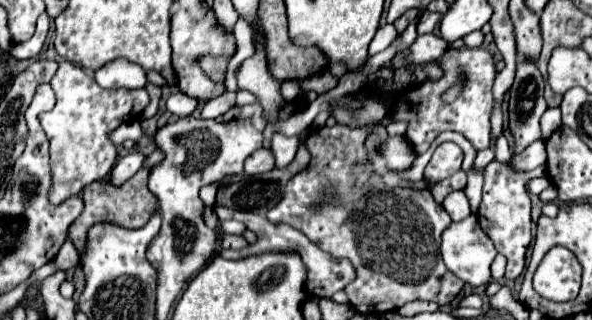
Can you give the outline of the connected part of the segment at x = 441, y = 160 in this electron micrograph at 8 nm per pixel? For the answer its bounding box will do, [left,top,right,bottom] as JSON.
[425,143,463,181]

